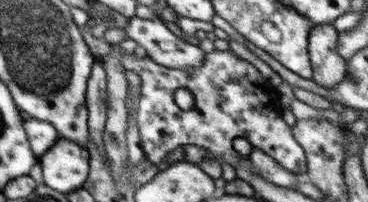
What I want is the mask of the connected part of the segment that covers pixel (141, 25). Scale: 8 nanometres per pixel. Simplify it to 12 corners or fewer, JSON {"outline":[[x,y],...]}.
{"outline":[[128,20],[126,35],[156,63],[200,67],[205,52],[163,20]]}

